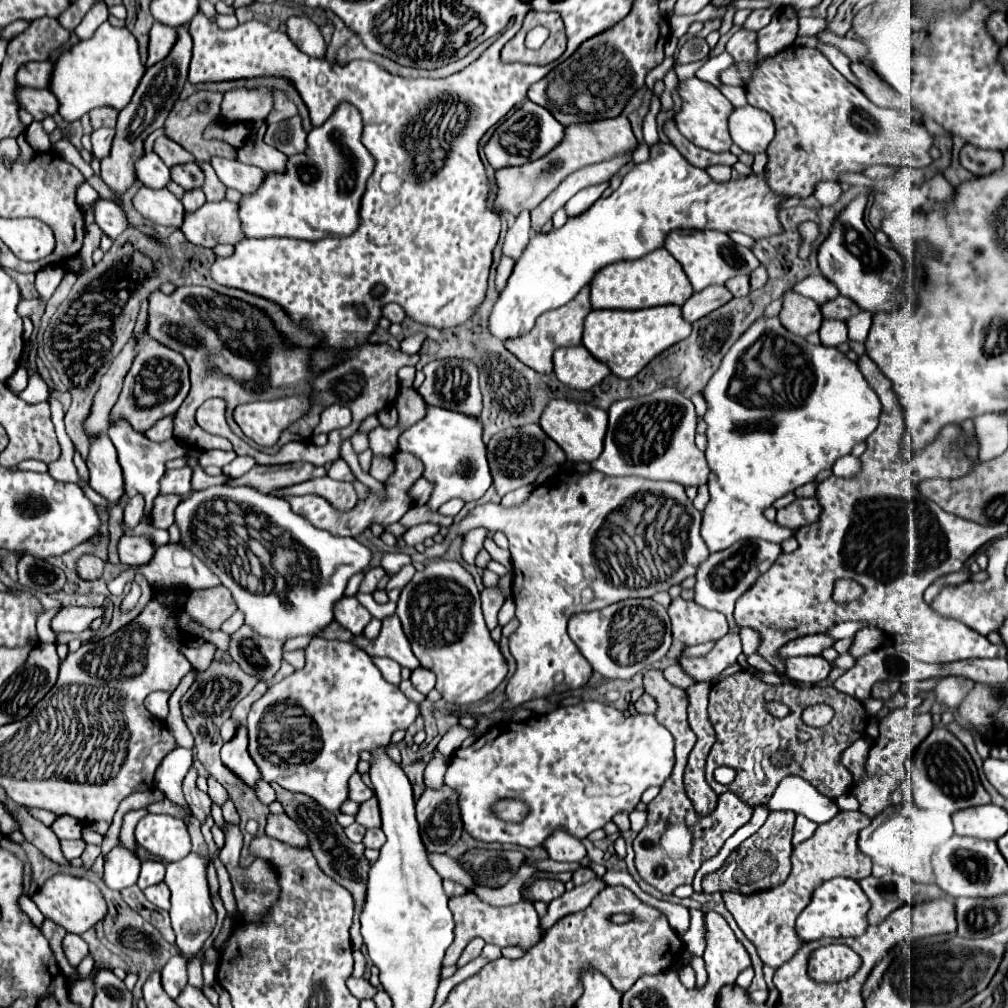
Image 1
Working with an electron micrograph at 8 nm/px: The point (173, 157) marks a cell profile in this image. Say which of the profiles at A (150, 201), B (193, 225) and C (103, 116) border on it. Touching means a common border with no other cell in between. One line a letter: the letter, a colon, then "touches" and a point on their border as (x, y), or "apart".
A: apart
B: apart
C: apart

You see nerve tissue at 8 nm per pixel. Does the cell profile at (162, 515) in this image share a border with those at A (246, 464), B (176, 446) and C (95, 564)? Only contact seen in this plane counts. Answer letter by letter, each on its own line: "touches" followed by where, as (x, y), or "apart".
A: apart
B: touches (152, 506)
C: apart

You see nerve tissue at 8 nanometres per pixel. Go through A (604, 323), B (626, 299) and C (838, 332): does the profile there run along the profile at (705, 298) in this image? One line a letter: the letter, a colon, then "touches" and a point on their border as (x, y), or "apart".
A: touches (684, 318)
B: touches (687, 299)
C: apart

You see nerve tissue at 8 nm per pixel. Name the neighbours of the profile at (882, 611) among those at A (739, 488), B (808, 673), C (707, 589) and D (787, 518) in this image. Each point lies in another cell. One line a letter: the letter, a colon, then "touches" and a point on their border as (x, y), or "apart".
A: touches (874, 393)
B: touches (785, 667)
C: touches (753, 583)
D: touches (818, 515)

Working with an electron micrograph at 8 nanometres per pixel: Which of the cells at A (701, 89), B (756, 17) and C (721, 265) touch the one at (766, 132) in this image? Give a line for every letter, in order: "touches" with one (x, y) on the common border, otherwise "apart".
A: touches (727, 127)
B: apart
C: apart

